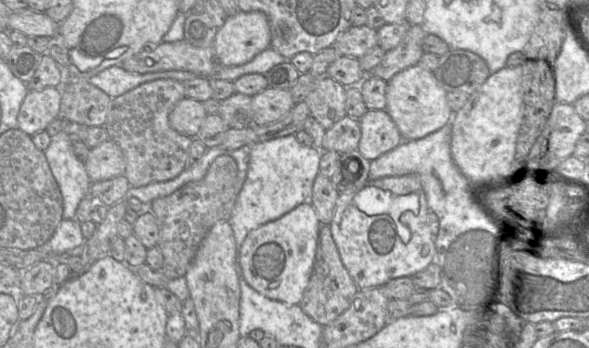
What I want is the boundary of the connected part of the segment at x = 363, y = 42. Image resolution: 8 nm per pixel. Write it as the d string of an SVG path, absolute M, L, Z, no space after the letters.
M362 25L348 28L330 47L336 48L343 56L359 59L375 46L378 46L377 30Z

